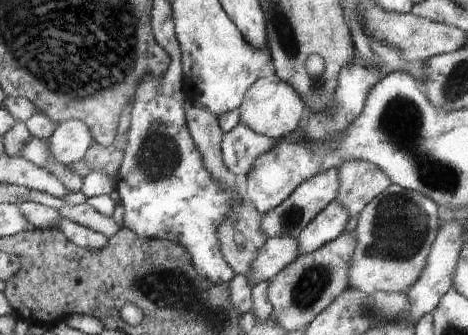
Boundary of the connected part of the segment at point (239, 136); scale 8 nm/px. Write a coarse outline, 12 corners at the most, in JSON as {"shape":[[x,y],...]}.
{"shape":[[241,122],[222,137],[225,165],[243,181],[276,140]]}

